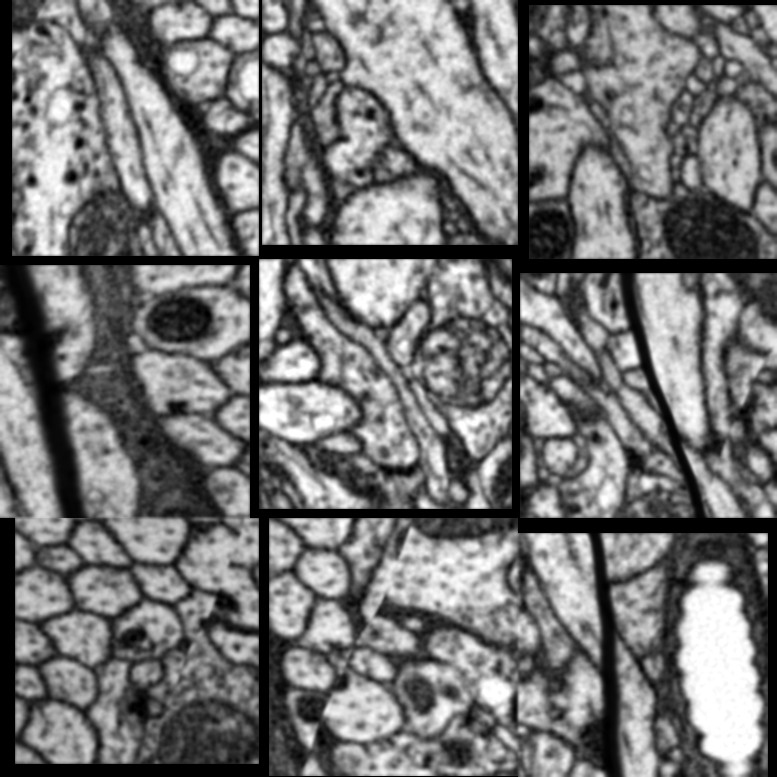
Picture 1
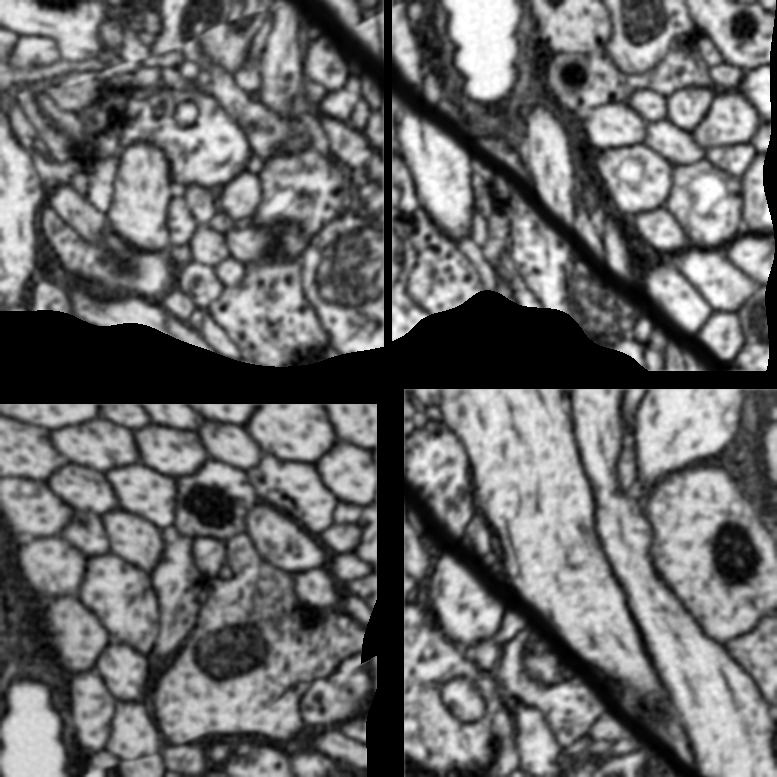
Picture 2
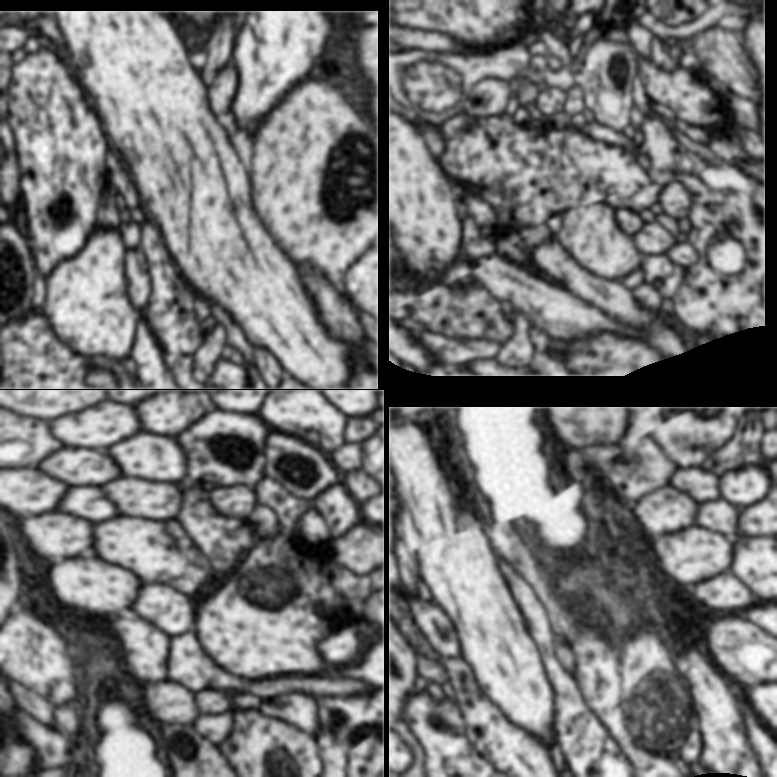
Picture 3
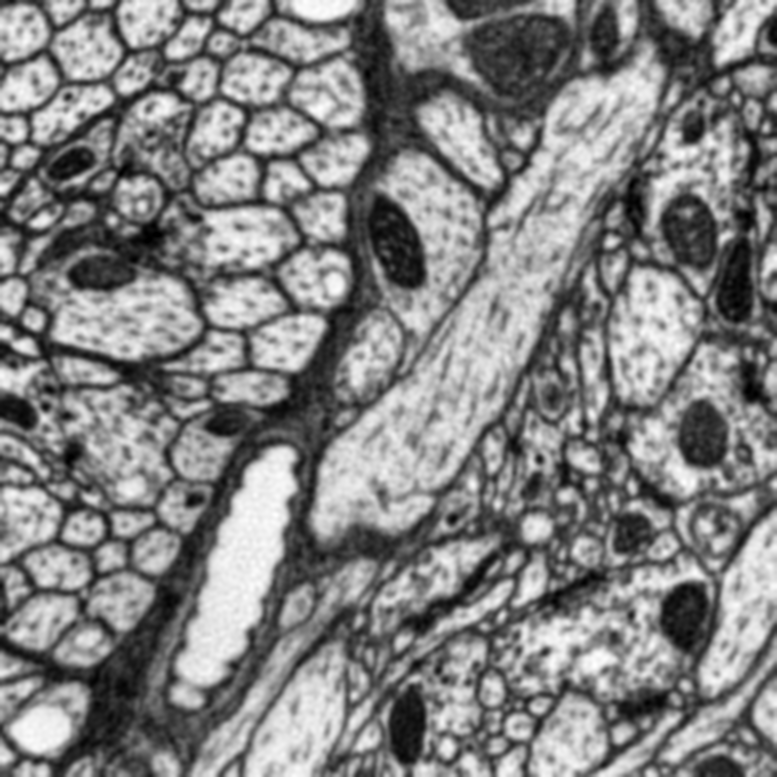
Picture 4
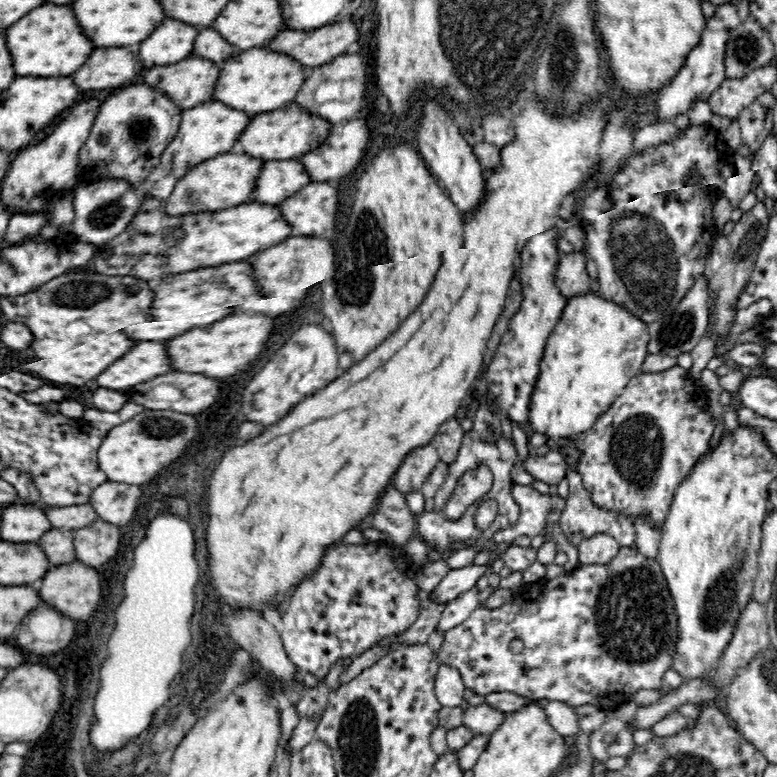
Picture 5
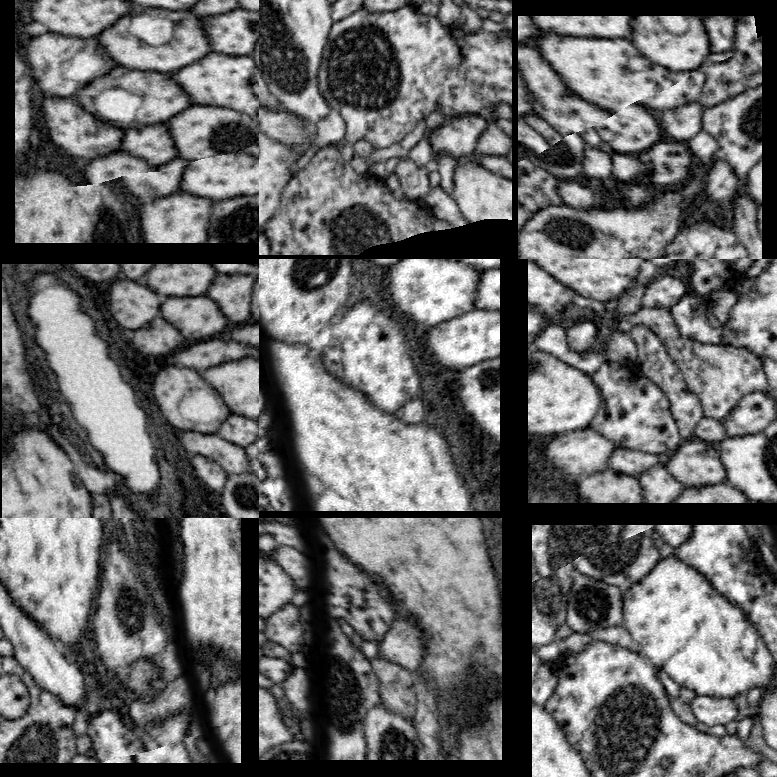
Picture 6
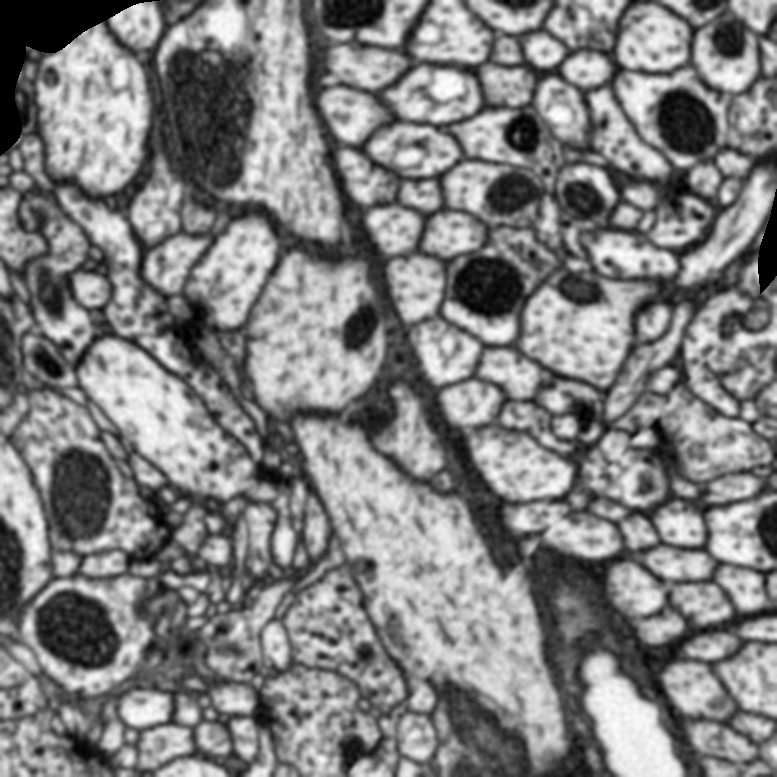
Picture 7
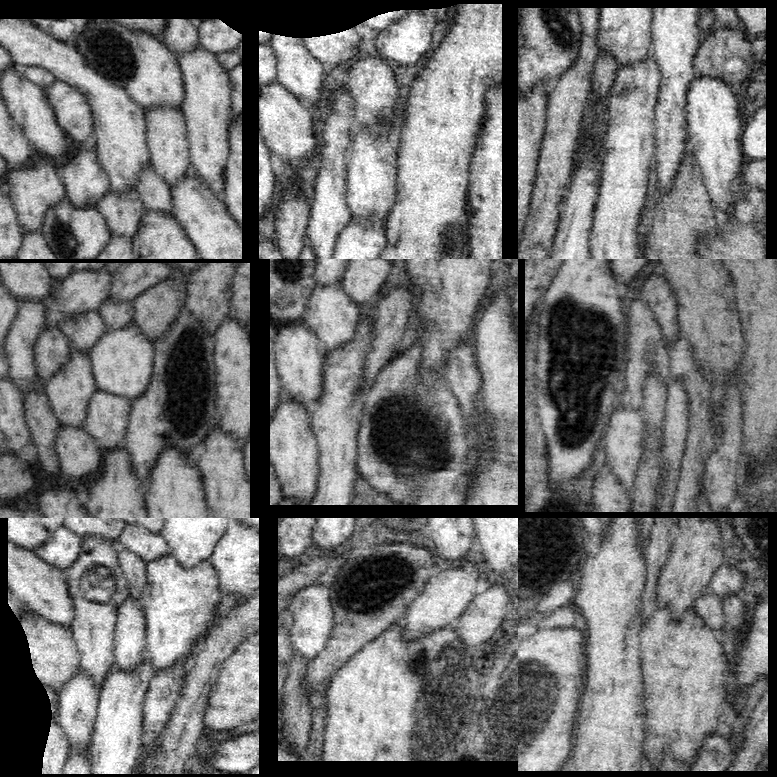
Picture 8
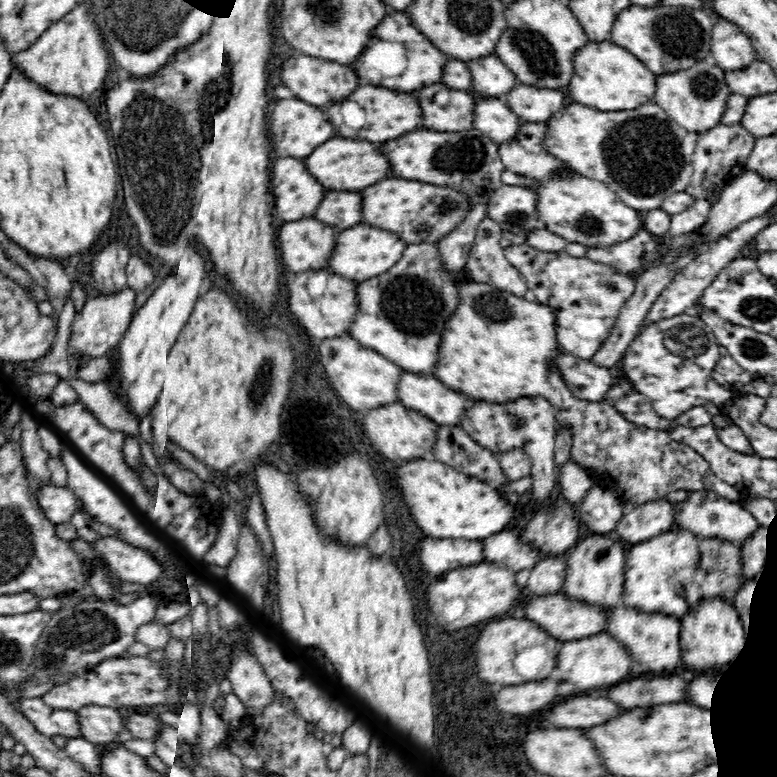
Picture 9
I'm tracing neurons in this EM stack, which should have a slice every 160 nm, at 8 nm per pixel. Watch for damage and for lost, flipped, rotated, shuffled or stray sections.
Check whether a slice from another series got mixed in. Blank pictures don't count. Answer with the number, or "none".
8

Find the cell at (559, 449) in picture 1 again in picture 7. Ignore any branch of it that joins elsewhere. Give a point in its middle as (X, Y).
(232, 698)

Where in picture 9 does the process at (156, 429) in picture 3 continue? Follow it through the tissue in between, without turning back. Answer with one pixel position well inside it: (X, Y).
(456, 117)

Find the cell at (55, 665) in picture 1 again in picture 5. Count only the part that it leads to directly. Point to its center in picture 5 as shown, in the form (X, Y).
(221, 183)

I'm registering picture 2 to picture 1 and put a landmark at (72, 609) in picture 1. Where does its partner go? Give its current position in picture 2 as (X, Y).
(154, 464)

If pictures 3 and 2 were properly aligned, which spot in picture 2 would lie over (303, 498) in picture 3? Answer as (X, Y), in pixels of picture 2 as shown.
(263, 570)

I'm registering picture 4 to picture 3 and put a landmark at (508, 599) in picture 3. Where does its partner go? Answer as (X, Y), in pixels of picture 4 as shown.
(301, 644)

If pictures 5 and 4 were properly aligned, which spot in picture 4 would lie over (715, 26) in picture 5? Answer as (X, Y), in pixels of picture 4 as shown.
(740, 20)

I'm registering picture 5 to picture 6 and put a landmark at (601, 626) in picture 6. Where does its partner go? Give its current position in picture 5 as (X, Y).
(655, 368)

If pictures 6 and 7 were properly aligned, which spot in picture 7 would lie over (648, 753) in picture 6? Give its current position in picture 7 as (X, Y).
(102, 502)

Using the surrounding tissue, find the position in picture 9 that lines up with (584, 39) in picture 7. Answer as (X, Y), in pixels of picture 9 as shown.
(550, 72)

